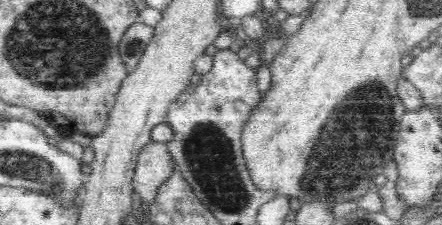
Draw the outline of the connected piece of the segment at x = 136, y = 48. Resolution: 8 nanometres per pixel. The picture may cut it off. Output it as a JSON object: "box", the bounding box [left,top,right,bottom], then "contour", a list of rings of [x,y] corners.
{"box":[119,20,155,72],"contour":[[[140,20],[128,28],[119,45],[120,55],[123,57],[128,71],[131,72],[138,65],[140,57],[152,41],[154,34],[155,26]]]}

